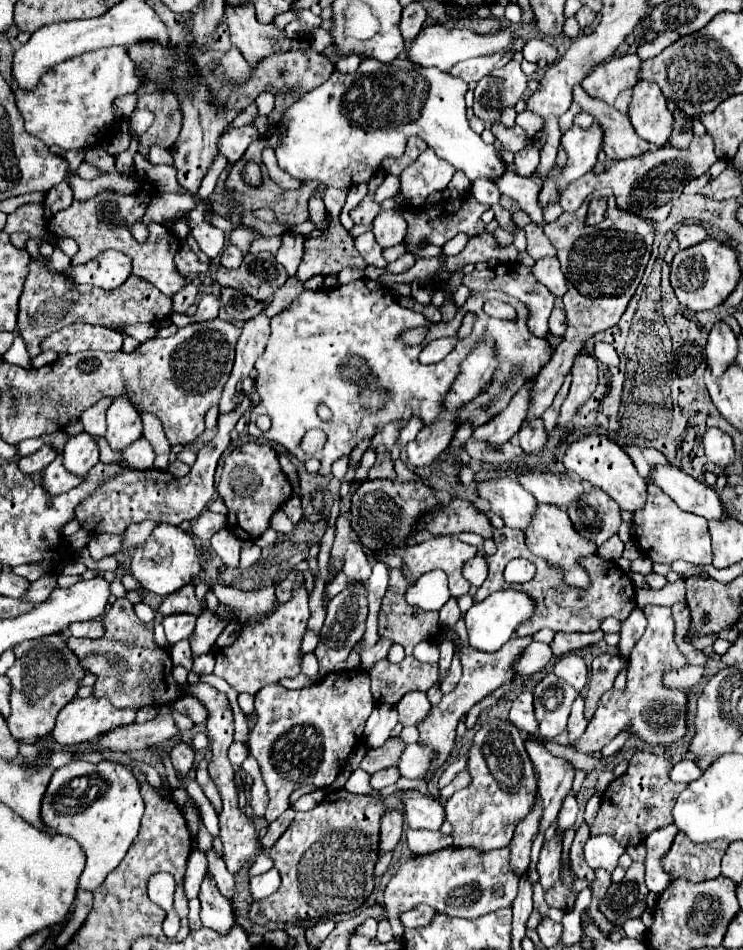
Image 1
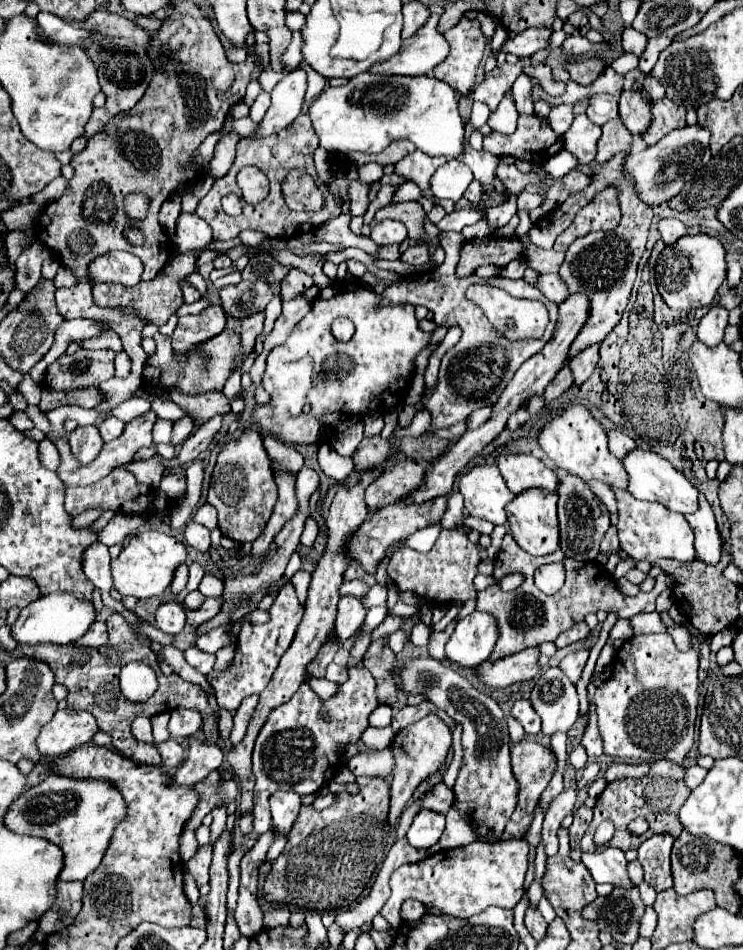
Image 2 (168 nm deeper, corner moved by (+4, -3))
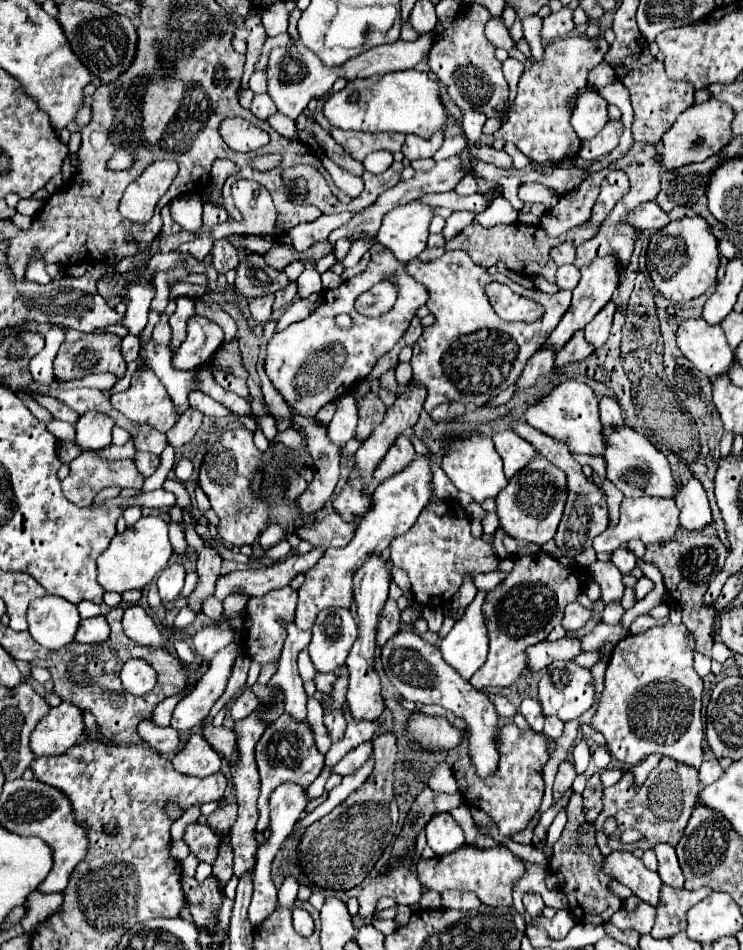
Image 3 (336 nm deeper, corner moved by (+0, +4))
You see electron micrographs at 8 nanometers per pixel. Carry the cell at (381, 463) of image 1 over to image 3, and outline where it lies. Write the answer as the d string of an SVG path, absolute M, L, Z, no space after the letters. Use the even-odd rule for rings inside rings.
M367 392L359 402L357 402L357 412L359 412L359 422L357 422L357 438L367 440L371 430L381 424L385 416L385 404L373 394Z

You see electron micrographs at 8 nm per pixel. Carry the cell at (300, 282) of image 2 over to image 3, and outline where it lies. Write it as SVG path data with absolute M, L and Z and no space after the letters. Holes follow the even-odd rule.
M291 282L287 288L279 290L279 294L275 294L275 304L273 304L273 310L279 310L279 308L283 308L283 306L291 304L291 300L295 298L295 294L297 294L297 284L295 284L295 282Z

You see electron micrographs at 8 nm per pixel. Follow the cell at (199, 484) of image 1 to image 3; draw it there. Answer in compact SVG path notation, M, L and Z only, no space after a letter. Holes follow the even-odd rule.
M95 450L81 452L81 456L75 458L69 464L69 468L71 468L69 476L65 480L61 480L61 488L63 488L63 496L79 508L89 508L93 504L95 496L107 486L121 486L121 488L135 488L135 490L141 490L141 486L143 486L143 476L137 472L137 468L131 460L103 462L103 458L99 458L99 454L95 454Z

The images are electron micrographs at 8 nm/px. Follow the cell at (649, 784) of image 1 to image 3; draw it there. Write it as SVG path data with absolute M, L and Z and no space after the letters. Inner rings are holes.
M661 758L661 762L651 770L649 778L643 782L641 788L635 788L635 780L633 774L627 772L615 786L605 788L603 794L603 812L599 814L599 818L595 820L597 826L597 846L601 848L603 854L615 852L615 850L625 850L623 844L619 842L619 836L629 830L635 828L639 832L645 834L645 840L635 842L631 846L635 848L655 848L657 844L669 844L669 846L677 846L687 820L691 816L693 806L697 804L697 794L699 794L699 778L697 778L697 770L693 766L683 766L681 762L675 762L671 758ZM613 816L617 820L617 830L615 834L611 834L611 838L605 834L605 820Z

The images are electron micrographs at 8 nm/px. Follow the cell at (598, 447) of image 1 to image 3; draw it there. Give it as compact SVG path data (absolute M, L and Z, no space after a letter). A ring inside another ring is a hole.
M567 380L559 386L555 386L547 396L543 396L537 404L529 406L525 410L525 420L541 430L547 436L553 436L569 446L569 450L579 454L591 454L601 456L605 450L605 440L601 436L601 422L599 422L599 400L595 398L593 390L577 380Z

